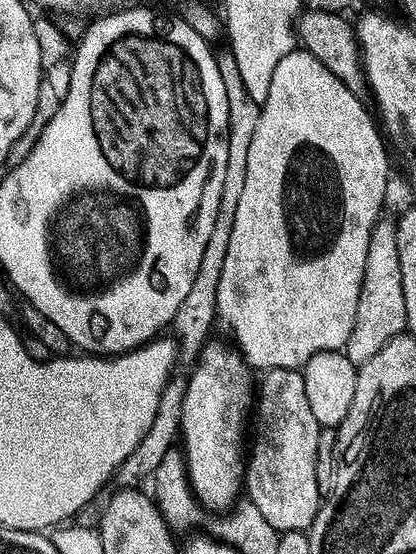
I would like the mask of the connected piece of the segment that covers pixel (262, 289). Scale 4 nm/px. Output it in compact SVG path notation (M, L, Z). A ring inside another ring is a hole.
M295 47L285 55L272 74L268 97L260 104L260 119L252 134L252 147L248 147L248 171L244 175L244 191L240 203L236 203L236 215L232 219L232 235L228 238L228 251L224 254L224 267L220 271L220 283L216 287L214 311L219 326L223 325L234 336L233 344L246 359L247 365L258 371L268 369L301 370L312 355L341 350L348 335L352 335L352 323L356 319L356 303L360 299L360 287L364 279L364 259L368 259L368 239L378 220L382 204L386 201L386 188L390 185L390 157L386 154L387 142L368 110L362 106L363 98L352 92L316 55Z

